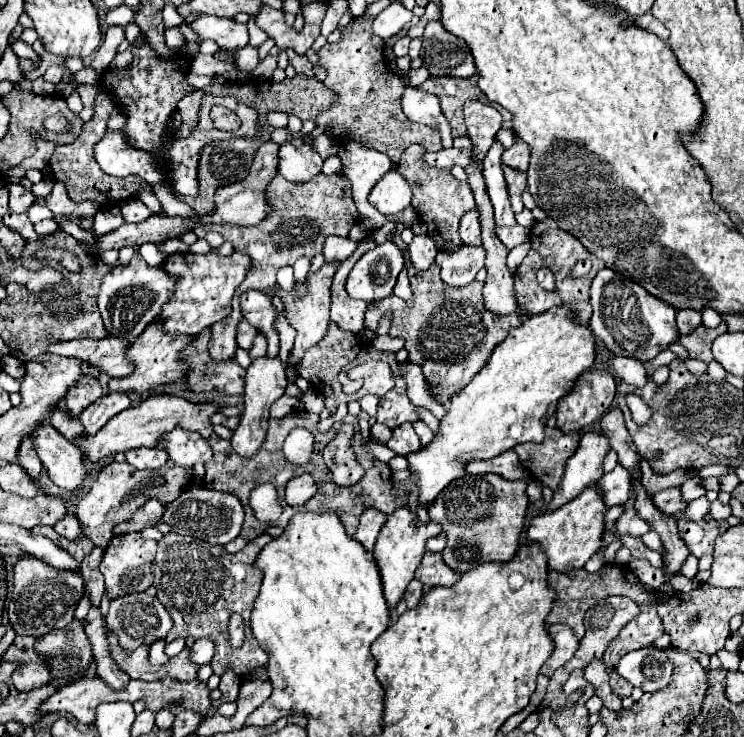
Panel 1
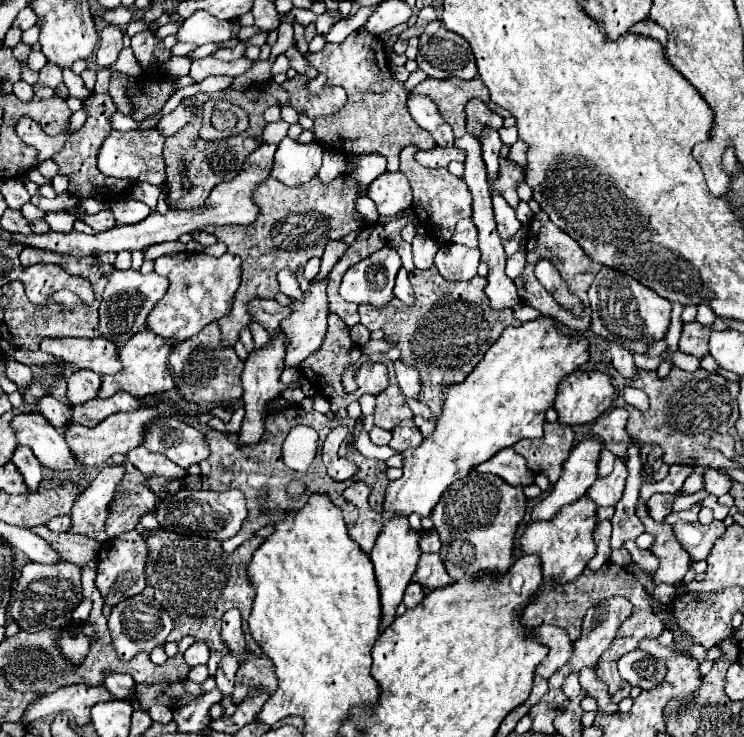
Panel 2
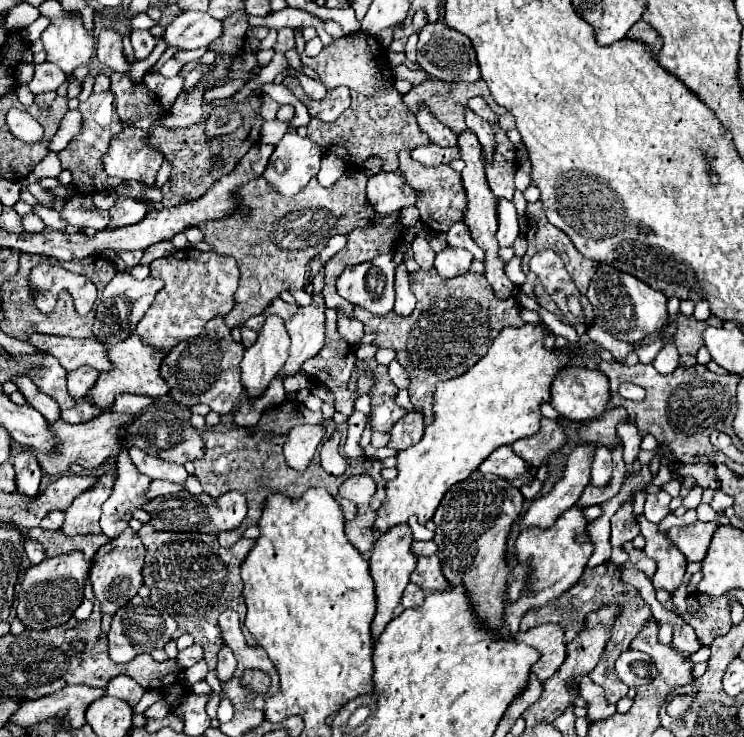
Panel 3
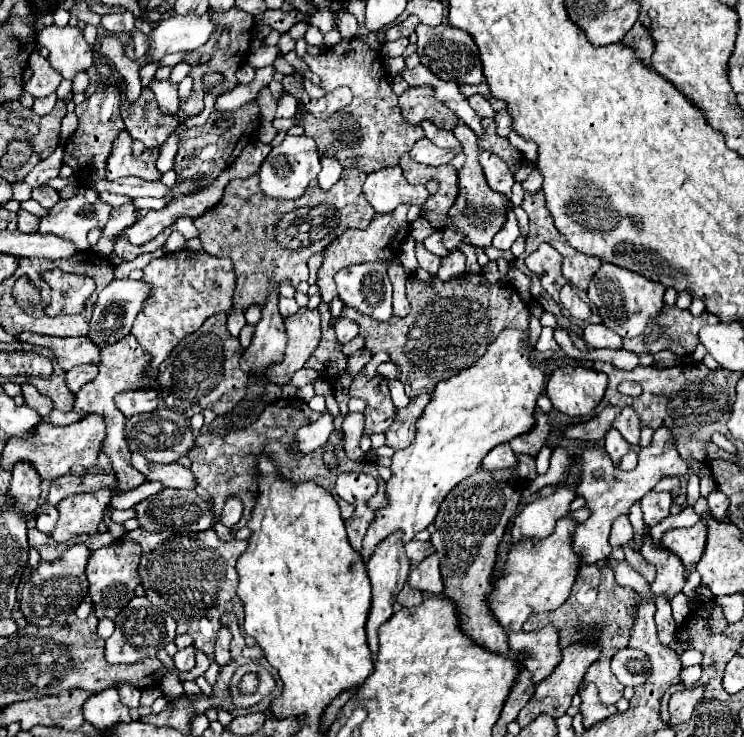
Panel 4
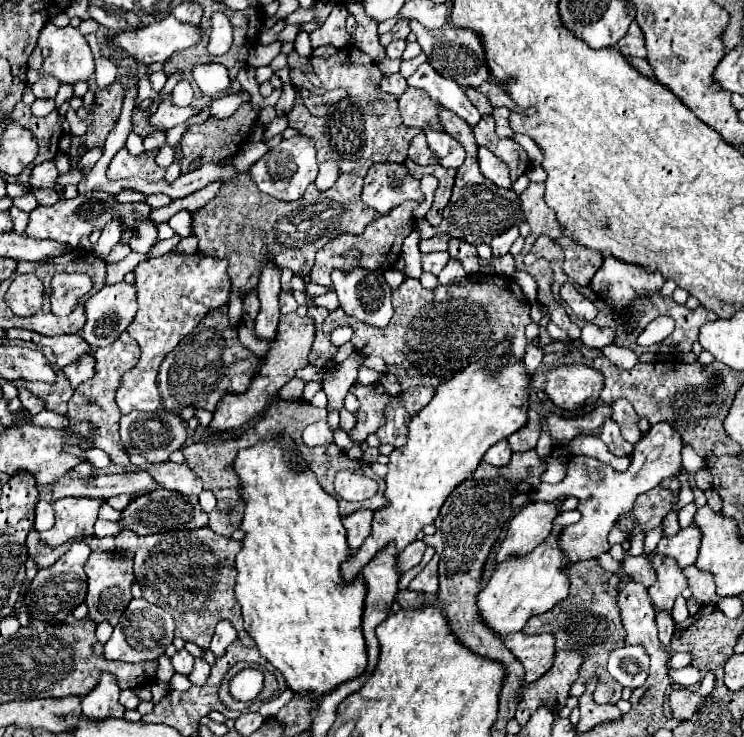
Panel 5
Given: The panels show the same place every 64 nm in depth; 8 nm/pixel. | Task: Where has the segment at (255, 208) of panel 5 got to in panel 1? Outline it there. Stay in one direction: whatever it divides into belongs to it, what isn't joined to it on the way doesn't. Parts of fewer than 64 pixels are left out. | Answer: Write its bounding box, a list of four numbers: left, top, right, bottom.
[198,174,360,362]

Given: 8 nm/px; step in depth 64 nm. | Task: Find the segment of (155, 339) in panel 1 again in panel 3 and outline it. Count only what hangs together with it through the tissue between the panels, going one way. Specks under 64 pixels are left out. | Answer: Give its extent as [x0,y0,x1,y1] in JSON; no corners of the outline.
[88,334,168,410]

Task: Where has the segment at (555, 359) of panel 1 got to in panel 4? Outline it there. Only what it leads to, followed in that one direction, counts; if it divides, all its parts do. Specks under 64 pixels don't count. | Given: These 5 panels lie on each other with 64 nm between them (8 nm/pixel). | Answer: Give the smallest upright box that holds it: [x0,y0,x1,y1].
[362,330,544,560]

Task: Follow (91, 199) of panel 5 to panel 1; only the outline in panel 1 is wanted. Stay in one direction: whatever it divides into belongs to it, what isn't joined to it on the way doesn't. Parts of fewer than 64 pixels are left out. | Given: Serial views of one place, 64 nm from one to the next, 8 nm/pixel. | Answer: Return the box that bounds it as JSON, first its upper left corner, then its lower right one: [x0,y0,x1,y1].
[92,206,122,236]

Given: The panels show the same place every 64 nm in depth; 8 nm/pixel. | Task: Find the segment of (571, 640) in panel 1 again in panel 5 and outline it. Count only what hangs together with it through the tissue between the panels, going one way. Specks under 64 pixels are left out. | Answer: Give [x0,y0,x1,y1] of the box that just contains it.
[504,632,554,684]

